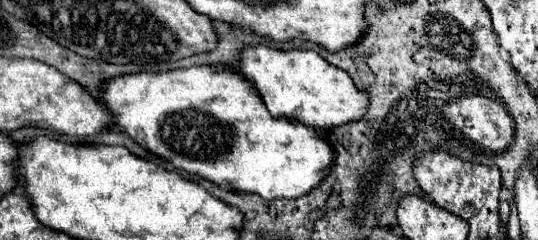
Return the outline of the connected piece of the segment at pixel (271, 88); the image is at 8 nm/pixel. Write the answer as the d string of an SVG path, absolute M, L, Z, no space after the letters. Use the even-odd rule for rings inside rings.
M264 45L246 47L240 71L254 81L272 115L292 117L312 129L330 131L350 121L360 121L368 111L368 95L354 85L348 73L326 63L316 51L276 51Z

